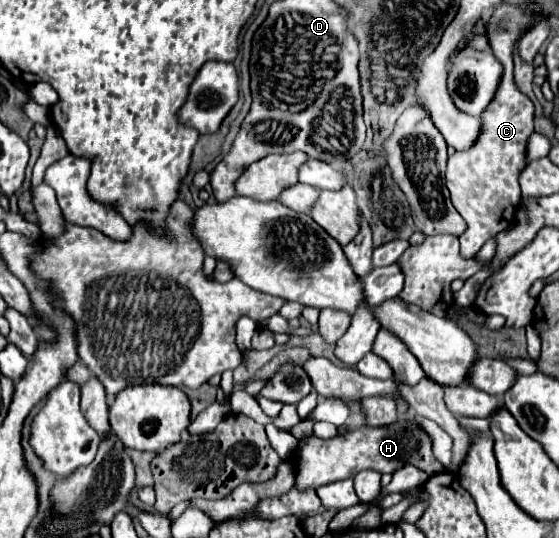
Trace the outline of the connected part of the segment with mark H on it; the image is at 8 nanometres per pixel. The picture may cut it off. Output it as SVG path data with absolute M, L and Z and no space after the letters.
M397 419L389 427L369 427L363 425L347 435L333 439L305 437L297 447L299 475L295 487L299 489L317 489L321 485L341 481L345 477L355 477L361 469L375 469L379 473L395 473L405 465L413 465L427 475L437 475L443 471L443 465L435 459L431 451L431 437L419 427L415 419Z

